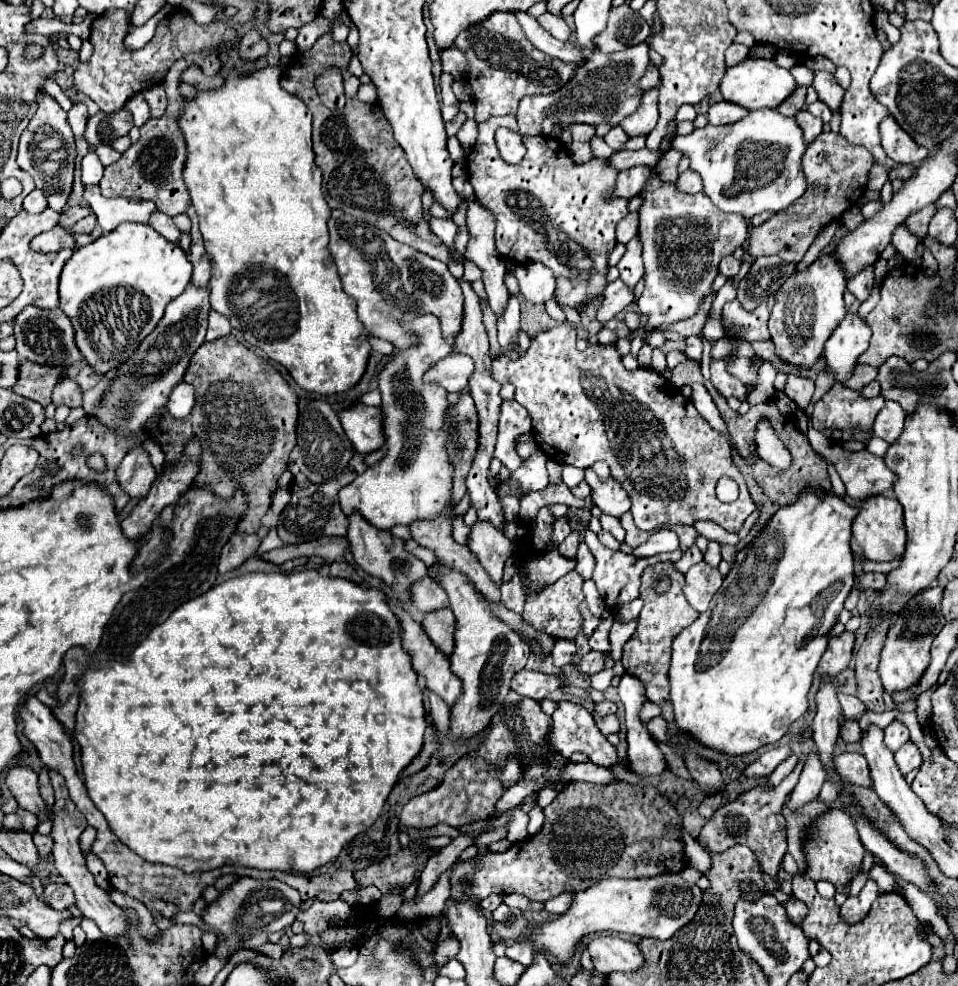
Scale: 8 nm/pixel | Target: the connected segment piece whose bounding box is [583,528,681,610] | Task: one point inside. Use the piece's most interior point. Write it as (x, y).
(617, 576)

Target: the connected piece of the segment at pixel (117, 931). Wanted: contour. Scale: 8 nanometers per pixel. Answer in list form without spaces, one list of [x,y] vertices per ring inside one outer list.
[[[49,770],[49,778],[51,778],[51,784],[53,784],[53,790],[55,790],[55,804],[53,804],[53,830],[51,830],[51,838],[55,840],[55,846],[53,846],[53,860],[55,860],[55,868],[59,872],[59,876],[73,888],[75,892],[75,900],[77,900],[77,908],[85,914],[85,918],[91,918],[95,920],[95,924],[99,926],[99,930],[105,934],[105,936],[127,936],[129,934],[129,920],[127,920],[127,912],[119,906],[115,906],[107,892],[101,890],[97,884],[95,884],[95,878],[91,876],[91,872],[87,870],[85,866],[85,858],[81,854],[81,848],[79,848],[79,836],[81,832],[87,828],[87,820],[85,816],[75,808],[73,800],[69,798],[69,792],[67,792],[67,786],[65,786],[65,780],[63,776],[59,776],[55,770]]]

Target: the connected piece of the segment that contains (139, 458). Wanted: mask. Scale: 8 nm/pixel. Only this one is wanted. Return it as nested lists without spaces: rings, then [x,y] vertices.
[[[133,448],[117,468],[117,482],[131,498],[145,498],[155,482],[155,468],[149,462],[145,448]]]

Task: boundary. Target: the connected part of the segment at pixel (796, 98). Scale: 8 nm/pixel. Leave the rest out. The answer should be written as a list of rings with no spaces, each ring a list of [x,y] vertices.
[[[805,86],[795,88],[795,92],[791,96],[787,96],[787,100],[783,104],[779,104],[779,112],[783,116],[795,116],[805,106],[805,92],[807,92]]]

